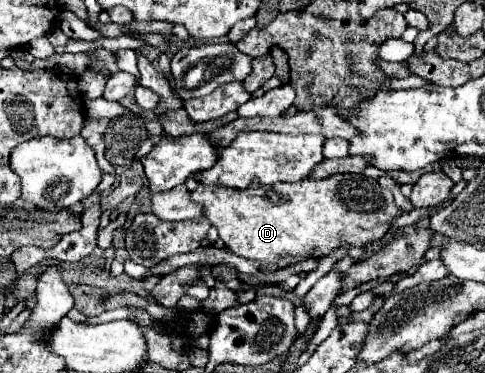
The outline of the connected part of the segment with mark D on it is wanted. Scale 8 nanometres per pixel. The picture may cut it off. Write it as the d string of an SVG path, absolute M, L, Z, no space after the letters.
M356 173L332 175L320 181L254 185L246 191L198 187L190 195L204 205L204 217L218 229L226 247L244 259L258 261L262 273L330 255L344 245L368 247L378 243L390 231L392 219L402 215L390 189Z

